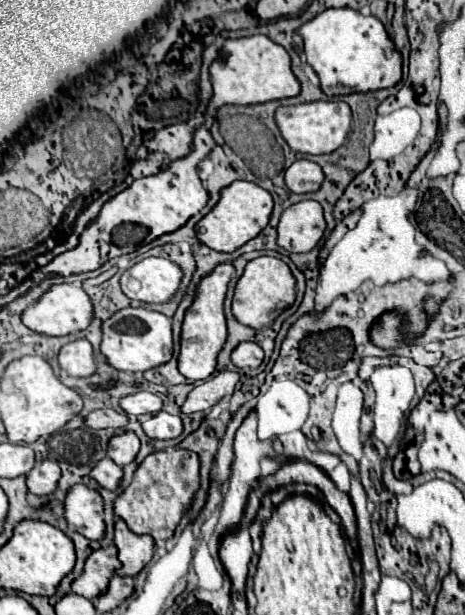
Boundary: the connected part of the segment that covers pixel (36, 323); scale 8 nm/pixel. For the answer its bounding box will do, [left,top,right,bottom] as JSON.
[22,283,92,335]

